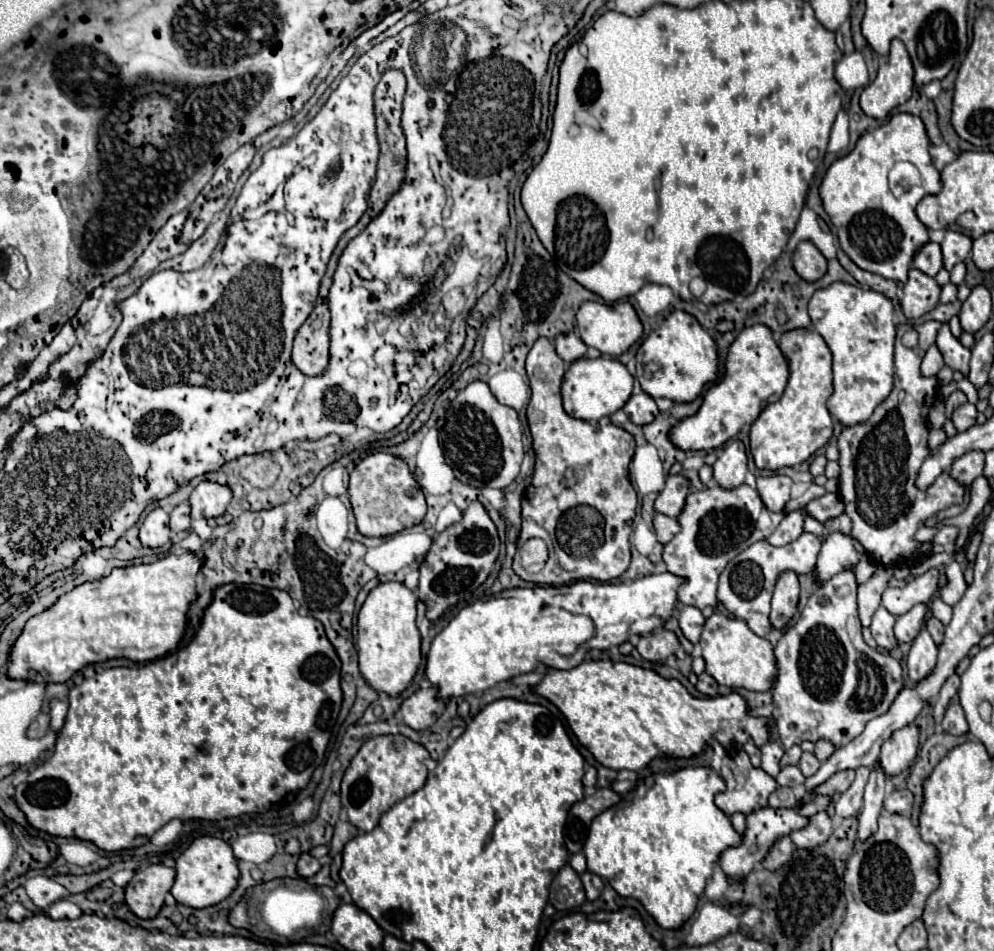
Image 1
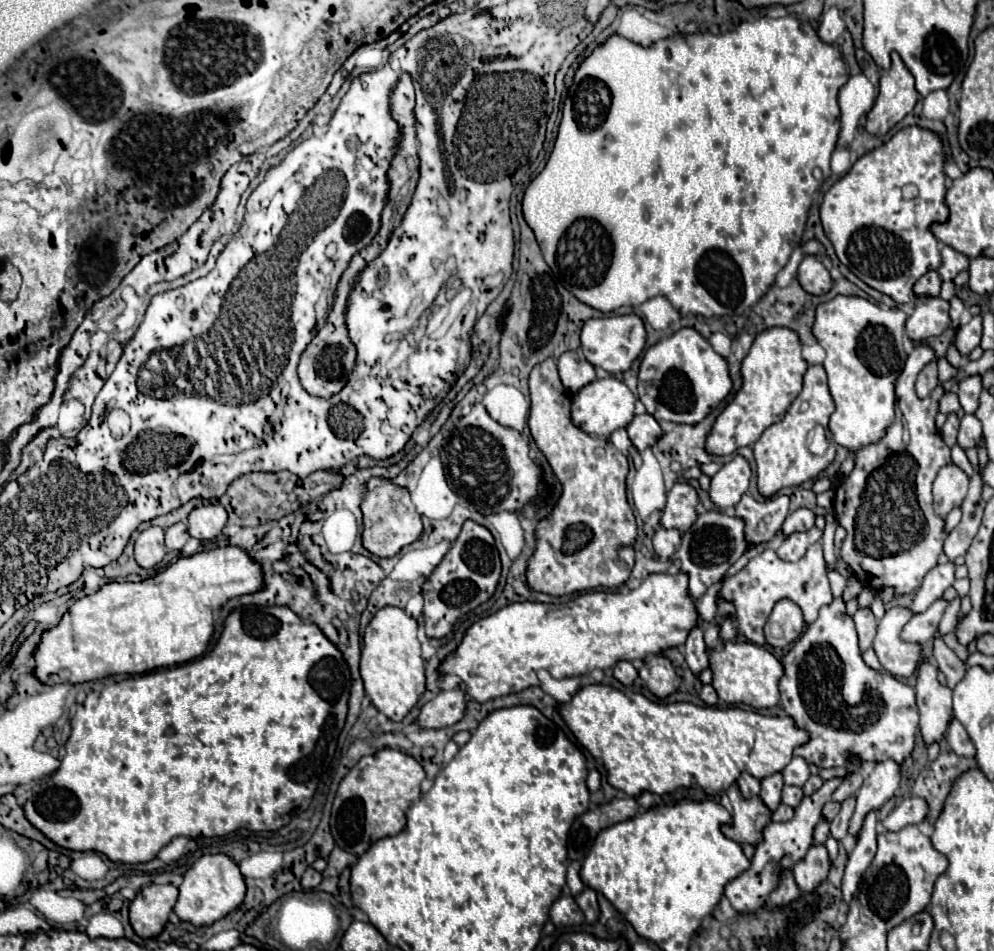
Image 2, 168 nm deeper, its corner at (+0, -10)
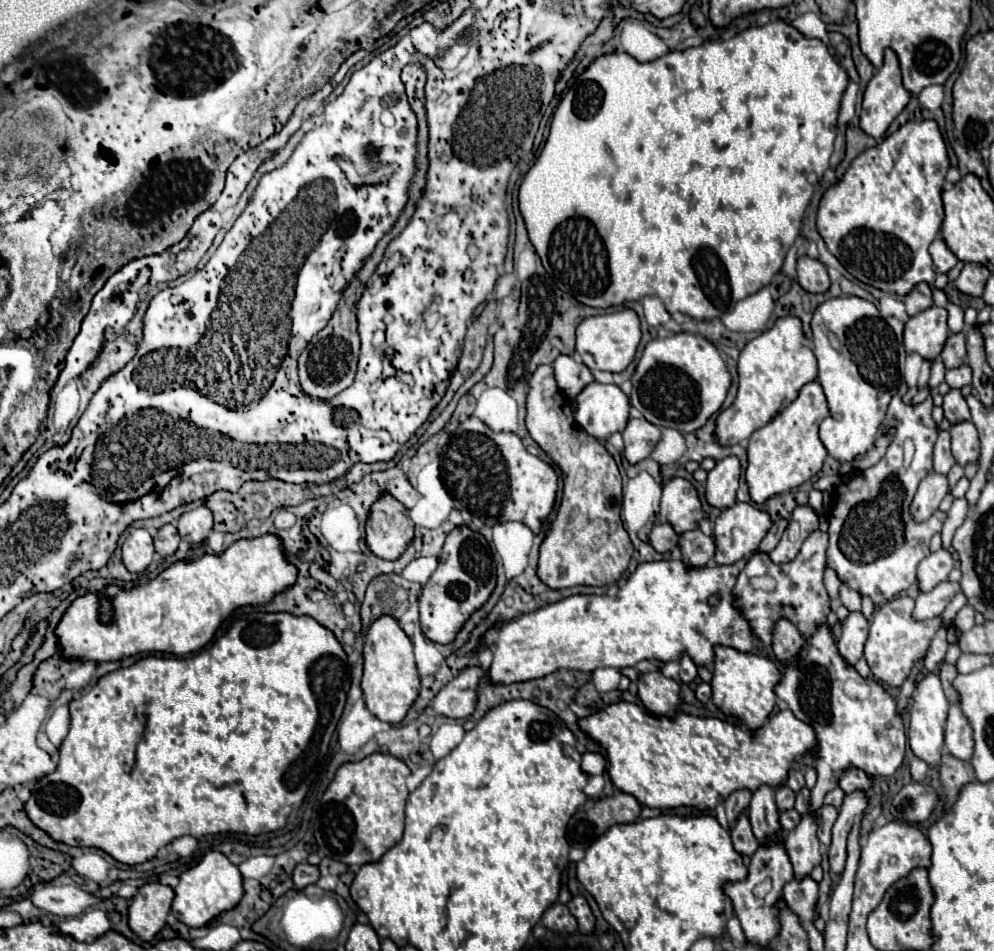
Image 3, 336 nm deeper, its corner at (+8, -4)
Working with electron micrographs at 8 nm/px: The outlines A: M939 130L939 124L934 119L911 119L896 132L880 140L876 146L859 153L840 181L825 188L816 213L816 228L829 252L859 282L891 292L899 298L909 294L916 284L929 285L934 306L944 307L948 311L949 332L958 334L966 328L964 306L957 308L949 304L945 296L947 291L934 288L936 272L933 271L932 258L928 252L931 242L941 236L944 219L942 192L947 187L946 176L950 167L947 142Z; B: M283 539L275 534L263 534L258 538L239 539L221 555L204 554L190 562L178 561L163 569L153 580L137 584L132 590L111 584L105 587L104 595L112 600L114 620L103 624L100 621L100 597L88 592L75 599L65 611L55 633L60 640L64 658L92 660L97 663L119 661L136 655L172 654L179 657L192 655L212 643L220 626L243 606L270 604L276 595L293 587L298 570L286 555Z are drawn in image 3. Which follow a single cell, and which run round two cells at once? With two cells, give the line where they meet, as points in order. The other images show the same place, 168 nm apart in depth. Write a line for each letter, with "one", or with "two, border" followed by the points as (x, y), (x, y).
A: one
B: one

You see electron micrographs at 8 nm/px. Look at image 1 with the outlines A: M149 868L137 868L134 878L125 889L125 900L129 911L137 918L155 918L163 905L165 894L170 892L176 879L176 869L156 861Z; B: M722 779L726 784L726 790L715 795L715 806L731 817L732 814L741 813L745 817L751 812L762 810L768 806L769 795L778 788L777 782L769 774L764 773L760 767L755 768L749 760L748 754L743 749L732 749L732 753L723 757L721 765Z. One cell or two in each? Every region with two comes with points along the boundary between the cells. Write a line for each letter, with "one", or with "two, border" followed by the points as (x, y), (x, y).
A: one
B: one

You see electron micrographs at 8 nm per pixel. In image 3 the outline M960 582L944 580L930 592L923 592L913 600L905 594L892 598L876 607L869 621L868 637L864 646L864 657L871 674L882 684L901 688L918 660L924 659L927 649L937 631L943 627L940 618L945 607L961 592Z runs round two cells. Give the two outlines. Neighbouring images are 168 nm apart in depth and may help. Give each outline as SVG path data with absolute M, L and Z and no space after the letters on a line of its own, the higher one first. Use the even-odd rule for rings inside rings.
M944 580L930 592L923 592L914 600L913 618L917 621L927 621L940 617L945 607L961 592L960 582Z
M900 594L876 607L869 621L870 627L864 646L865 660L876 681L893 686L893 688L901 688L905 683L914 664L924 659L931 641L944 624L940 617L917 621L913 618L913 610L914 600L905 594Z

